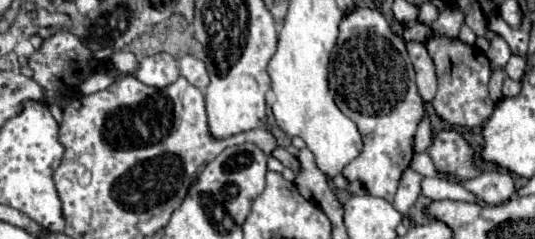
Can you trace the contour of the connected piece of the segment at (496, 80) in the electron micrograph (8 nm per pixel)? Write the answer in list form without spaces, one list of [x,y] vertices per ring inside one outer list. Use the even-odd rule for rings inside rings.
[[[495,70],[491,74],[491,82],[489,82],[489,94],[491,94],[491,100],[493,102],[499,102],[503,98],[501,94],[501,84],[503,84],[503,78],[505,78],[505,70]]]

